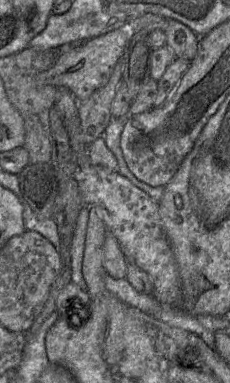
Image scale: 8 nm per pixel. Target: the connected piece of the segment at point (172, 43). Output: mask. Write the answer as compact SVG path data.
M168 20L164 30L166 46L175 57L191 62L197 54L199 37L186 25L174 20Z

